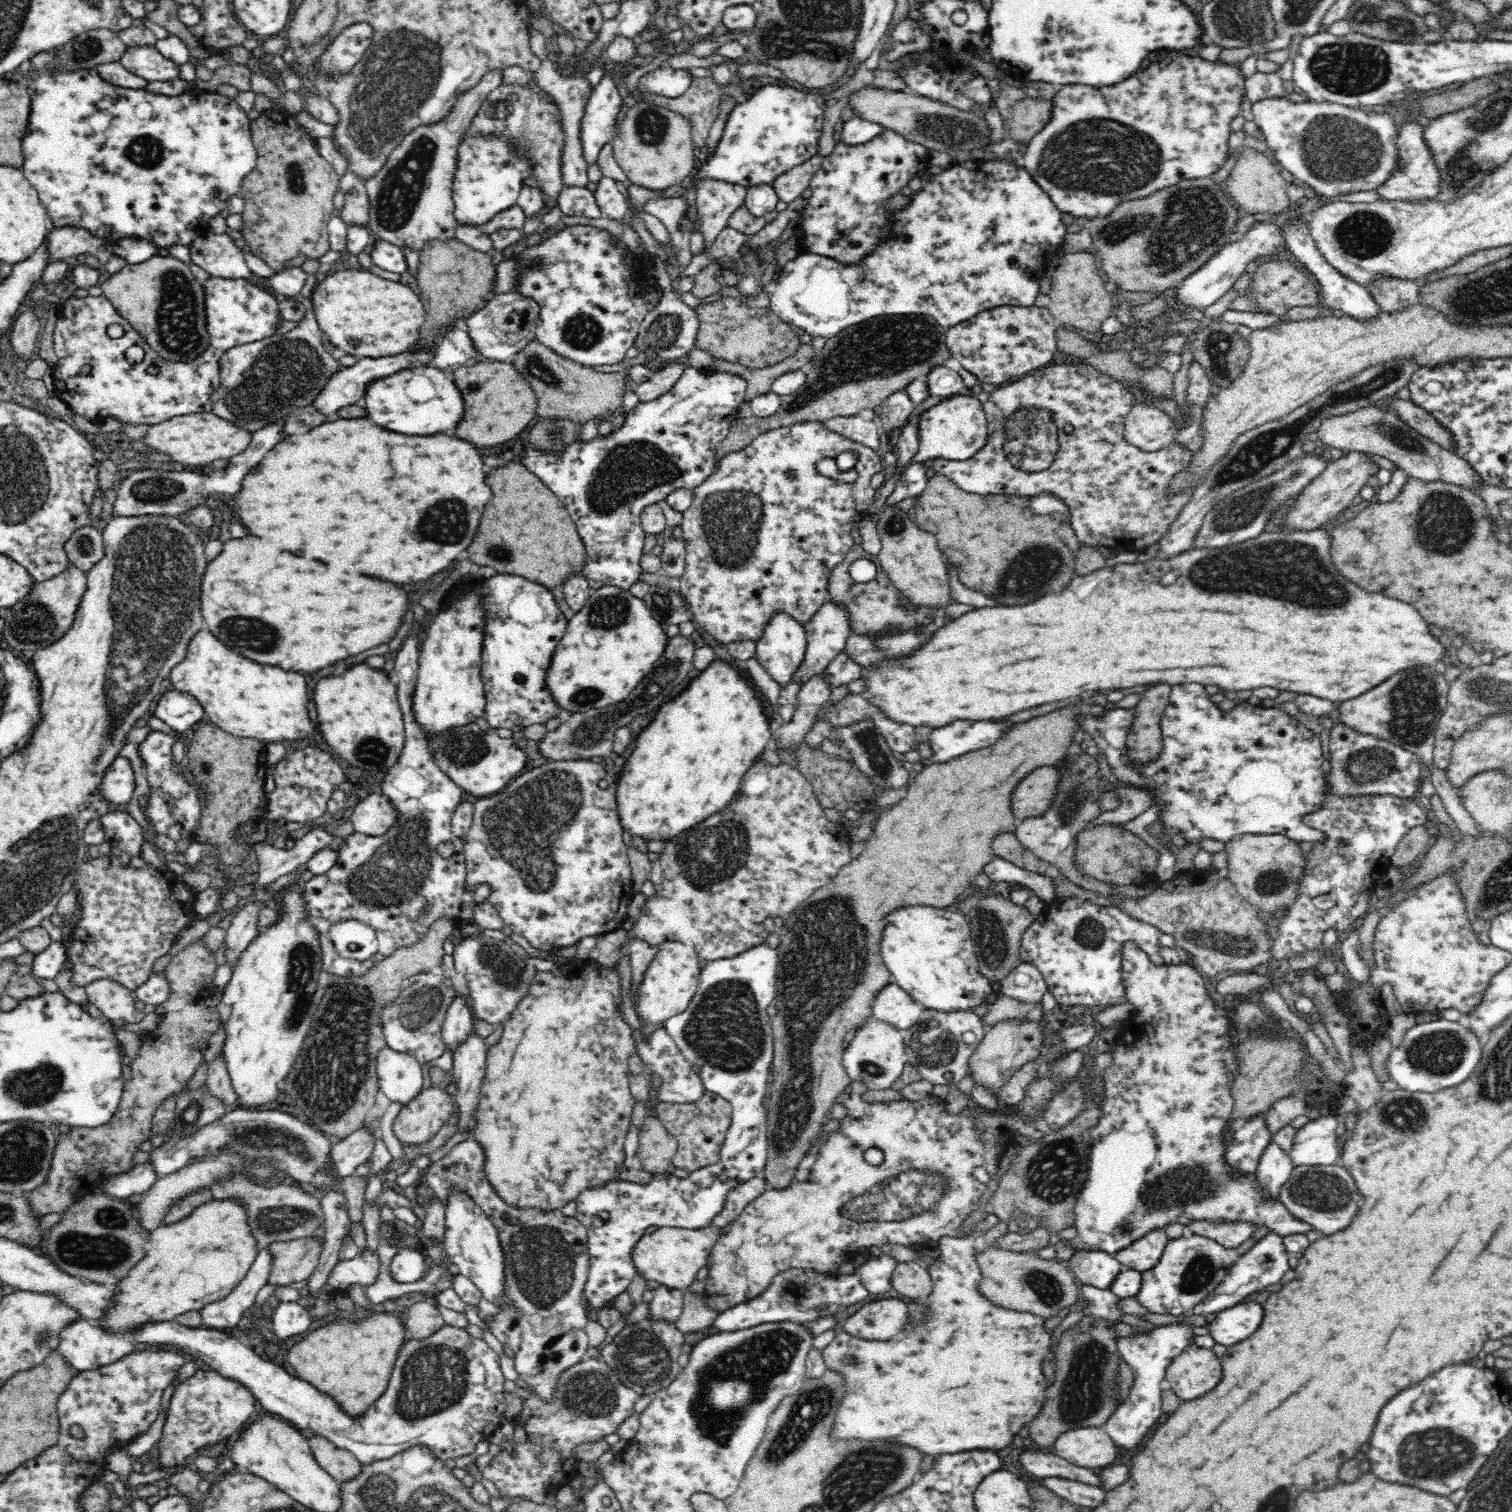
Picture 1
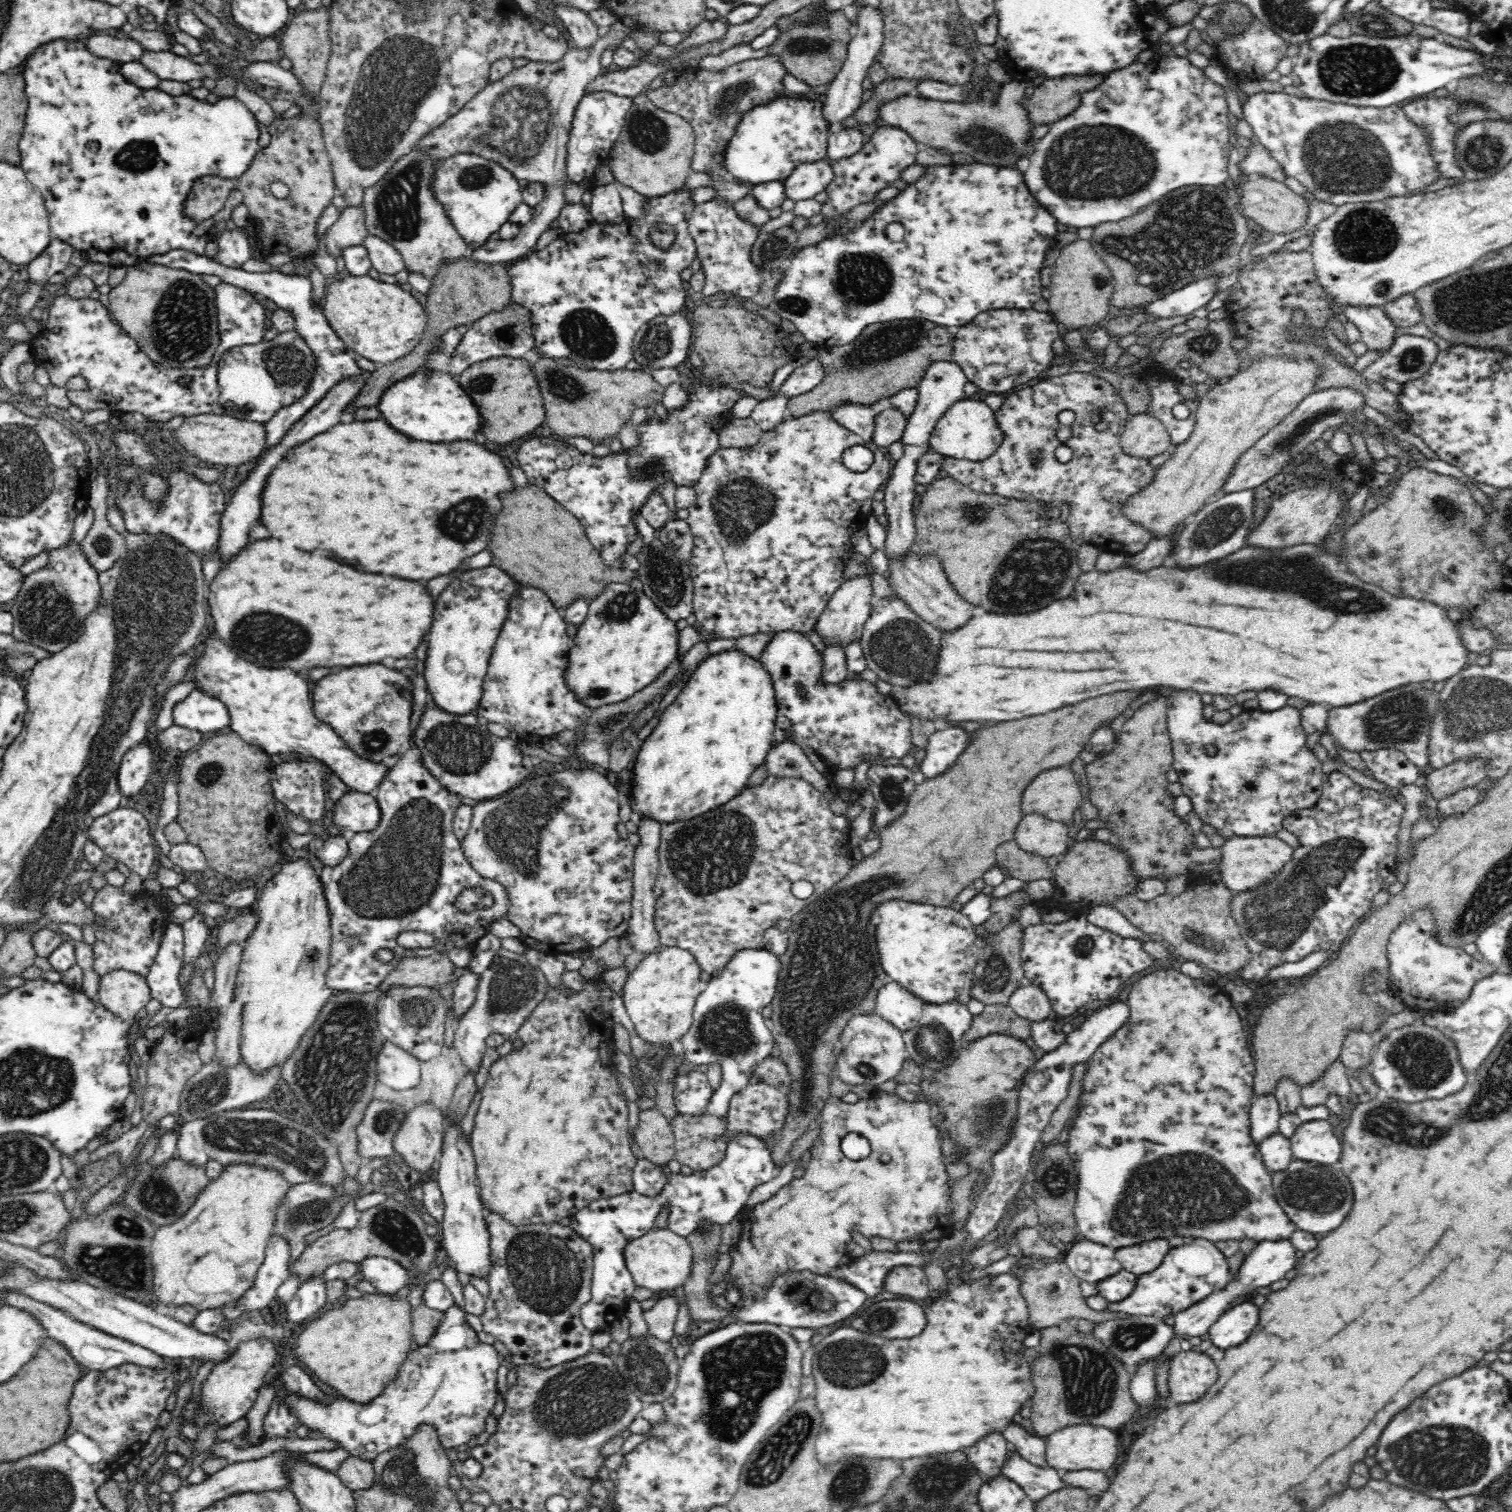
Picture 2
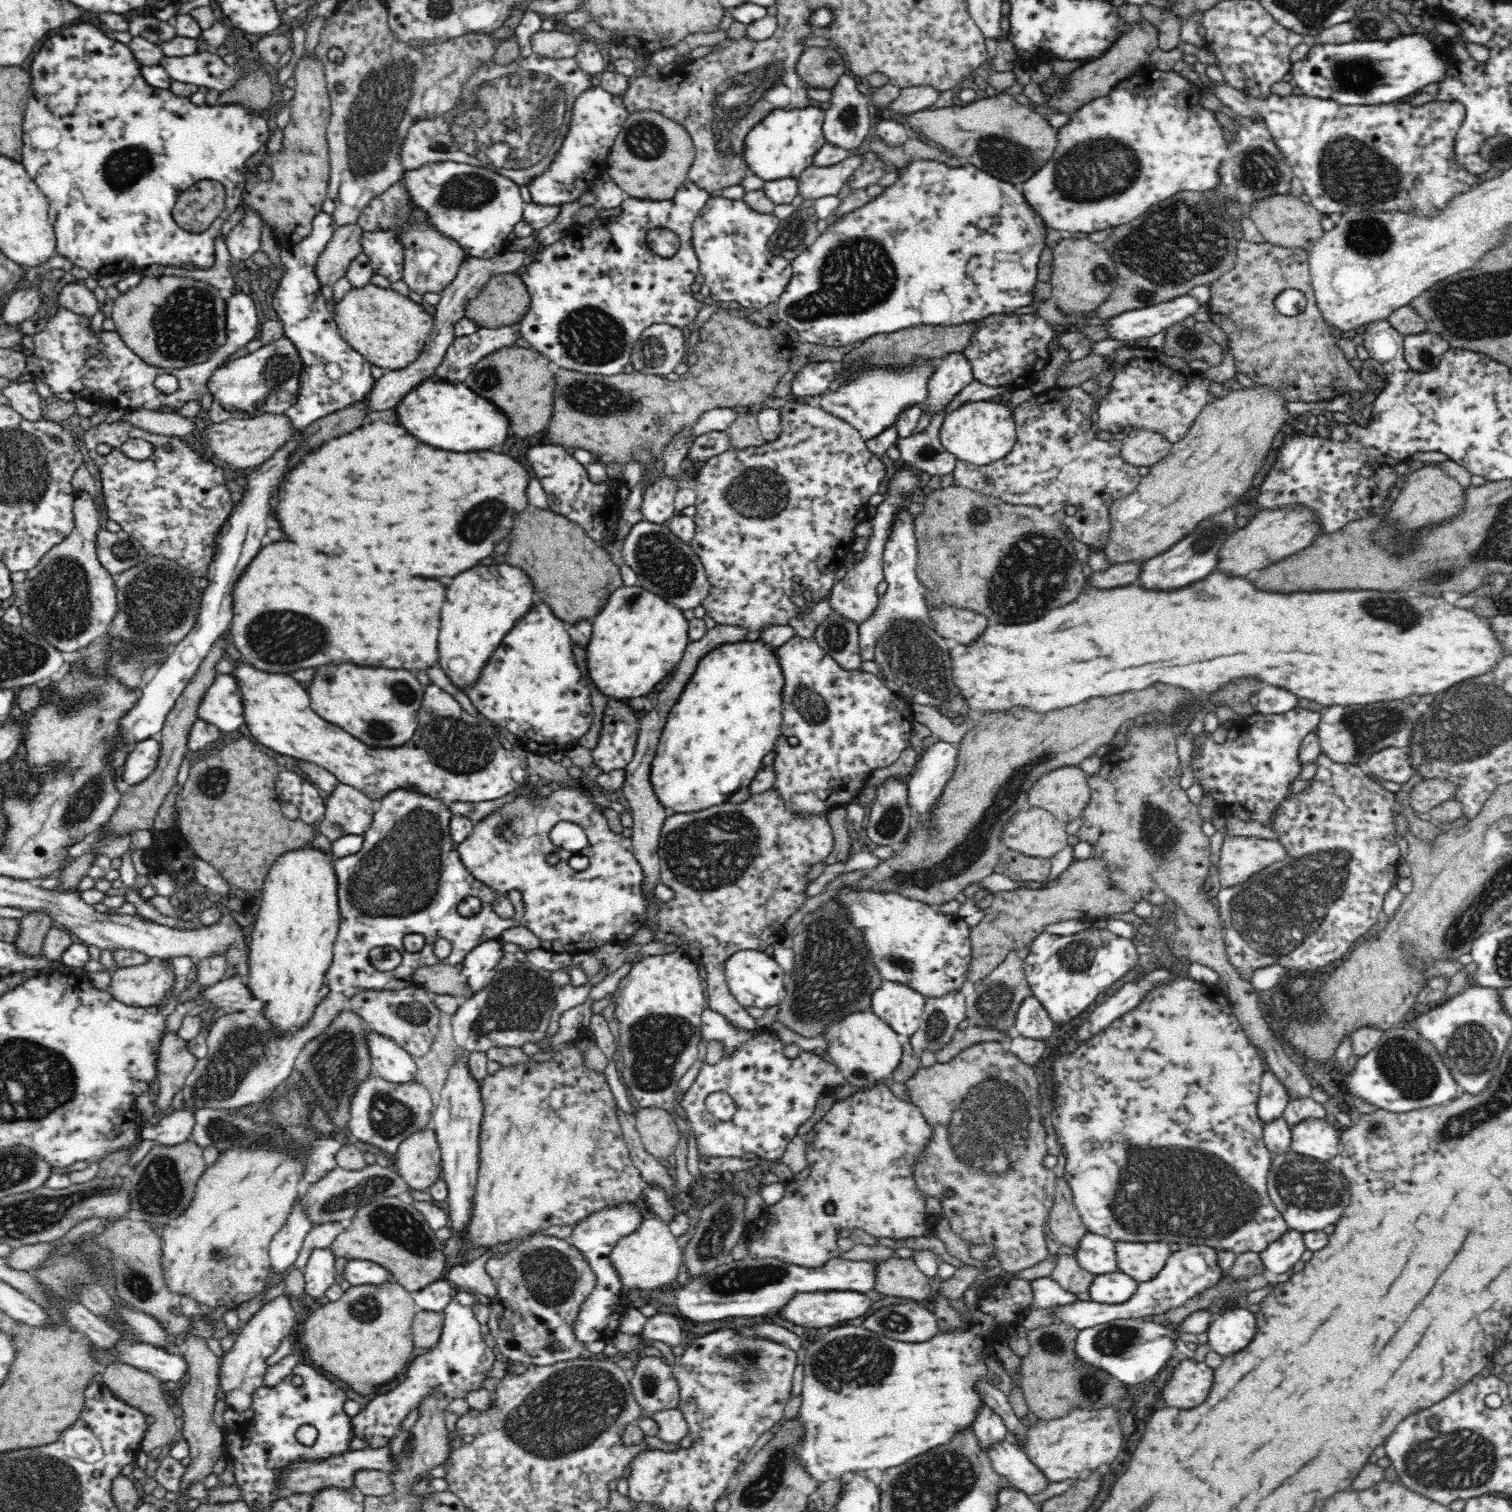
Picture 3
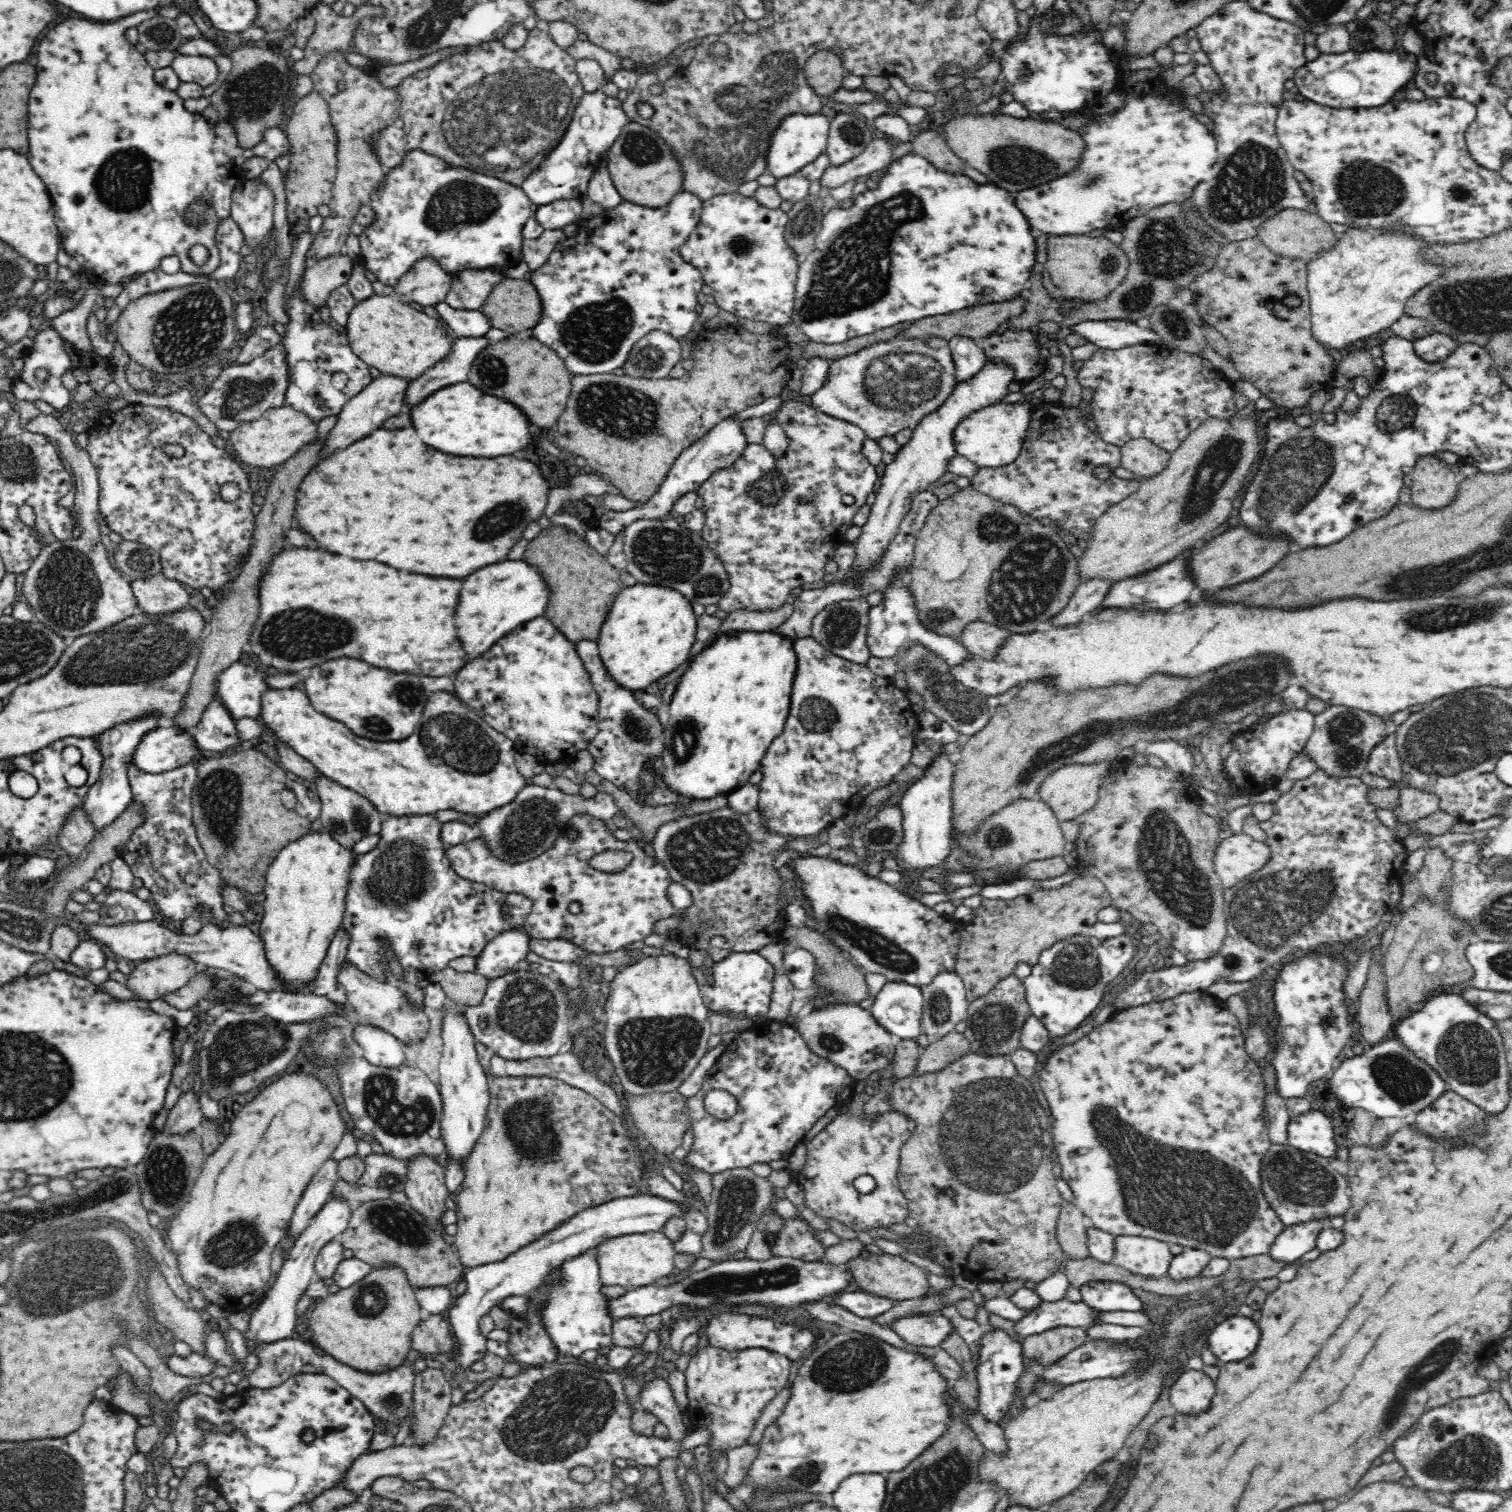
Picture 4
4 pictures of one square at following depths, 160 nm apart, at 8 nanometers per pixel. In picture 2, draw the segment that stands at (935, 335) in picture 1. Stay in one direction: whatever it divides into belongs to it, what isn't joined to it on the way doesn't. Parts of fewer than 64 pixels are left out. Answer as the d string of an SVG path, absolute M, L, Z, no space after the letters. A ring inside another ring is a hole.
M927 320L890 321L867 326L858 338L842 346L833 346L817 354L817 358L825 368L824 380L812 390L795 397L789 397L787 402L788 416L802 417L809 412L820 410L831 412L836 406L846 402L874 404L886 396L892 396L905 388L914 388L924 376L925 370L936 361L954 361L953 342L955 333L947 326L940 326ZM733 417L719 433L721 448L745 449L756 446L760 442L763 431L751 418L738 419Z

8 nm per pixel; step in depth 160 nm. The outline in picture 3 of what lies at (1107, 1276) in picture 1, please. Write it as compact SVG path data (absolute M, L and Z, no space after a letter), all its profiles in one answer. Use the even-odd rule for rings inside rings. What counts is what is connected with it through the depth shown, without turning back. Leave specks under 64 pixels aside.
M1087 1232L1074 1255L1079 1266L1094 1274L1113 1273L1117 1268L1115 1241L1099 1234Z

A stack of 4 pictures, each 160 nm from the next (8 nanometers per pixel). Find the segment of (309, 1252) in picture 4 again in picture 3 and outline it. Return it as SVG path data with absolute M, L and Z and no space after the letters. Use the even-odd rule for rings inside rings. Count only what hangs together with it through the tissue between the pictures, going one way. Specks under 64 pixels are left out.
M285 1293L264 1303L236 1335L232 1348L222 1356L219 1384L226 1393L226 1406L232 1411L242 1412L250 1407L254 1390L263 1386L267 1370L266 1358L272 1356L282 1340L290 1336L292 1327L296 1324L296 1311L291 1301Z

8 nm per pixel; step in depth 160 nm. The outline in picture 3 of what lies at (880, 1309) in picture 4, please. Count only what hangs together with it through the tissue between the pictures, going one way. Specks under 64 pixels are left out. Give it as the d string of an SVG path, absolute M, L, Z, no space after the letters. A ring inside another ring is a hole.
M824 1291L811 1293L795 1294L793 1299L790 1299L786 1306L778 1312L778 1316L783 1318L784 1322L790 1320L798 1326L805 1328L822 1328L823 1326L833 1326L832 1324L842 1325L852 1318L858 1318L866 1314L874 1303L876 1296L858 1291Z

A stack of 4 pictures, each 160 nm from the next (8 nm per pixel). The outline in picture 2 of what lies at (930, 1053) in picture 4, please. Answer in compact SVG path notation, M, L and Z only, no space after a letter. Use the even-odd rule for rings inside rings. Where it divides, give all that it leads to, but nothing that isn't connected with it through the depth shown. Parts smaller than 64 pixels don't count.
M988 1005L972 1018L970 1029L964 1034L965 1044L990 1034L1009 1035L1025 1042L1031 1036L1031 1023L1016 1015L1009 1005Z

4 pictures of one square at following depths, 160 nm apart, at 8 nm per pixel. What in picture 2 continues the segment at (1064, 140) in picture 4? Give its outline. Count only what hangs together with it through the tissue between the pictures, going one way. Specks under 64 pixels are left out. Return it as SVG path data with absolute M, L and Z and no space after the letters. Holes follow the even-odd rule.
M1011 82L1001 86L996 100L984 101L976 100L966 103L958 101L939 101L930 100L922 97L914 97L908 94L886 103L880 107L879 118L885 124L905 130L919 145L942 149L950 154L965 152L973 156L974 162L988 164L988 166L1002 166L1002 168L1016 168L1018 161L1029 156L1034 152L1038 138L1033 138L1031 131L1036 126L1030 120L1029 112L1022 103L1025 83Z

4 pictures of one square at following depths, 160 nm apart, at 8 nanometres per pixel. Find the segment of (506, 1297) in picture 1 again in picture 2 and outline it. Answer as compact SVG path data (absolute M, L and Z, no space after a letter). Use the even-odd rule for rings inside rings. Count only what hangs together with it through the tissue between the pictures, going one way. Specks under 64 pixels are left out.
M490 1211L486 1212L485 1221L490 1233L490 1268L486 1278L490 1292L485 1298L485 1313L480 1320L483 1331L509 1350L507 1360L518 1367L528 1364L550 1369L594 1352L592 1333L583 1326L580 1316L581 1306L591 1299L592 1245L570 1227L557 1222L514 1226Z

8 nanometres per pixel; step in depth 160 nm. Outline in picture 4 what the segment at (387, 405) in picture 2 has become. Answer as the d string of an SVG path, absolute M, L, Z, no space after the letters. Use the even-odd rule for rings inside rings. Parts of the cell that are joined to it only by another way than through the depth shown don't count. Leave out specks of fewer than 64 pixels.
M468 382L446 386L434 396L426 398L420 406L410 410L418 436L428 444L446 454L472 456L472 458L498 458L508 456L534 444L530 422L524 418L518 406L482 394Z

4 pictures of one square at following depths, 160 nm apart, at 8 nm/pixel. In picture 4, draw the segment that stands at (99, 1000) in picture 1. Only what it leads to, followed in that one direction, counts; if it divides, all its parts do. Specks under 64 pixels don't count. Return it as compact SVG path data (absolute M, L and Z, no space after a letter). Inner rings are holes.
M166 954L142 962L127 976L126 986L144 1001L156 1000L158 996L180 990L193 976L206 972L207 968L185 955Z

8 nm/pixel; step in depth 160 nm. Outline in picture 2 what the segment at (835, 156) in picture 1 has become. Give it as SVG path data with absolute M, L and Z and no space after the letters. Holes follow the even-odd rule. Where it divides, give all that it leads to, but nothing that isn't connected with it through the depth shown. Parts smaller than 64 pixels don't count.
M885 123L876 125L870 141L855 155L830 162L835 175L825 190L830 196L830 203L822 206L824 221L838 218L854 206L869 203L877 192L900 179L900 172L906 166L914 164L918 150L919 144L905 130Z

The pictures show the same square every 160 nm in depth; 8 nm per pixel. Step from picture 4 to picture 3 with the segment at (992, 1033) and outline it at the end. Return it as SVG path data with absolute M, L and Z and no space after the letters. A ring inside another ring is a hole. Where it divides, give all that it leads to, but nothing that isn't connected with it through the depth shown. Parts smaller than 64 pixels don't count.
M1017 952L1008 954L1006 962L992 971L986 978L975 984L974 993L966 997L966 1018L970 1026L988 1028L1013 1037L1016 1026L1016 1015L1026 997L1031 995L1028 981L1023 970L1024 961L1020 960Z

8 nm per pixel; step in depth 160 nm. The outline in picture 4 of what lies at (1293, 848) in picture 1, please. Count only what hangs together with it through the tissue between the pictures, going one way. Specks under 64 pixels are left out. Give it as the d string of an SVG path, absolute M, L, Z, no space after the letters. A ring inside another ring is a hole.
M1243 832L1219 840L1213 865L1222 887L1226 890L1238 881L1244 882L1270 860L1270 854L1270 847L1264 841L1254 840Z

